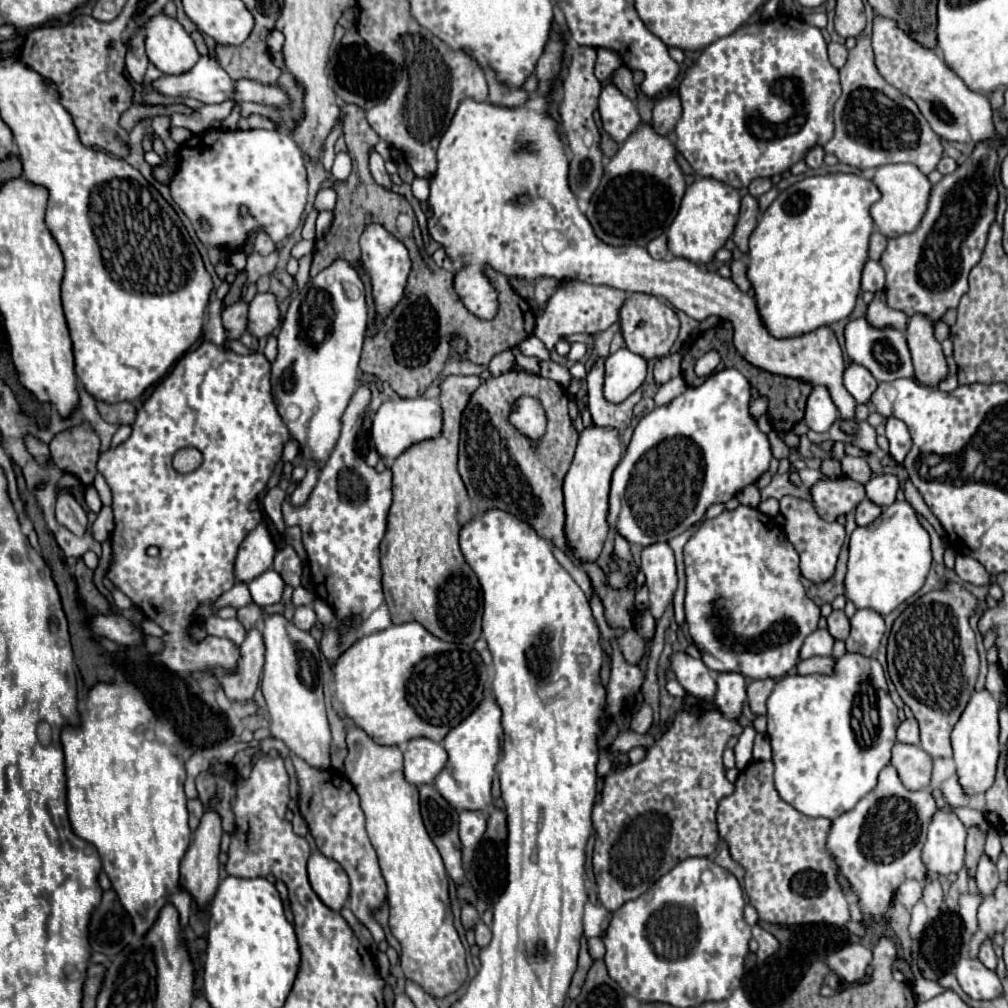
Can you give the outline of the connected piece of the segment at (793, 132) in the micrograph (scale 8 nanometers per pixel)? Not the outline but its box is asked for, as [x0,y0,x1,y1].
[675,15,841,189]

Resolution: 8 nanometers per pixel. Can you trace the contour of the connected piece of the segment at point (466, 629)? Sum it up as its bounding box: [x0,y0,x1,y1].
[381,377,483,645]

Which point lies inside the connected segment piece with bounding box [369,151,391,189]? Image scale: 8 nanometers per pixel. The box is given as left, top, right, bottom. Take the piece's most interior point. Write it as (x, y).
(376, 164)

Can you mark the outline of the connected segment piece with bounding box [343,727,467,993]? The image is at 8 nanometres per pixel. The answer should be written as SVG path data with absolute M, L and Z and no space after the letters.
M347 729L347 747L349 755L345 757L345 775L353 783L355 791L361 797L361 809L367 819L367 833L371 845L377 851L381 873L387 881L389 891L389 927L395 939L401 943L401 967L407 979L417 983L425 993L453 993L461 987L467 977L465 967L465 949L453 925L451 897L449 897L449 879L445 873L443 859L433 845L421 813L419 813L419 791L415 785L409 785L403 777L403 753L399 747L383 747L373 743L373 739L361 729Z

